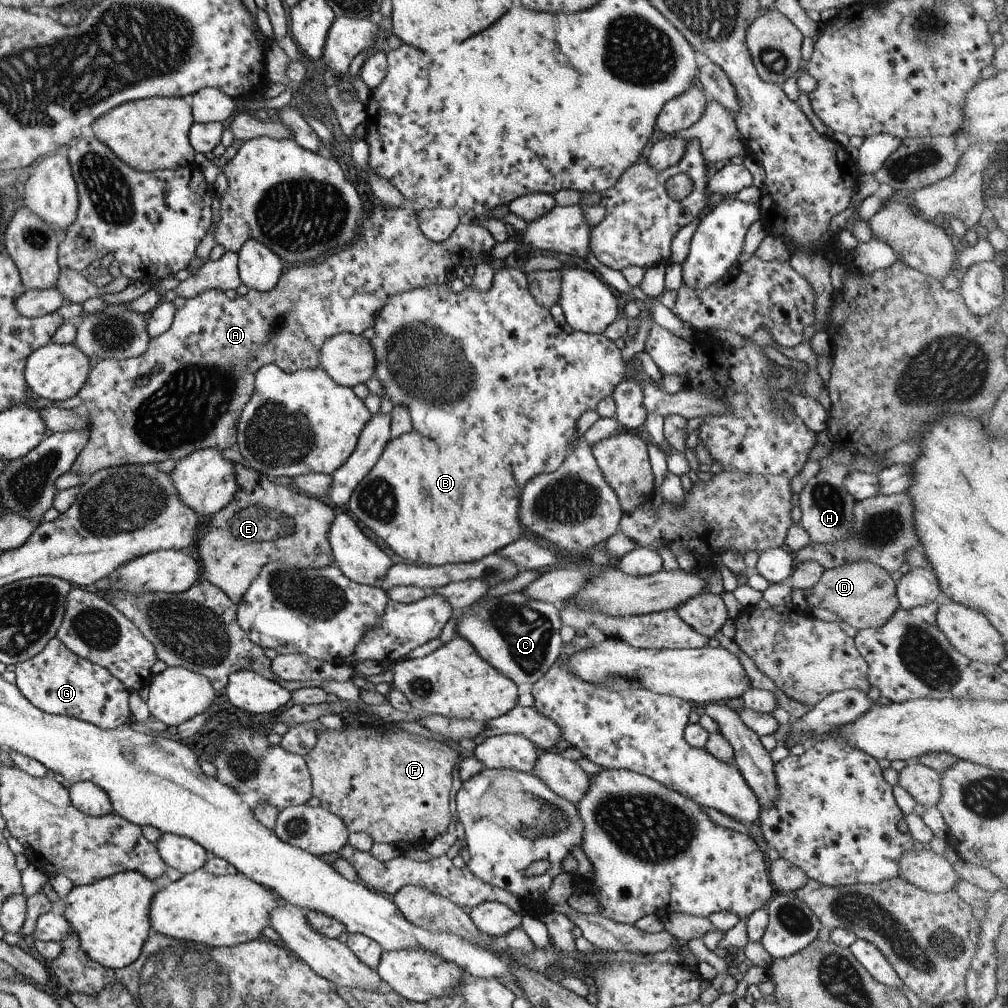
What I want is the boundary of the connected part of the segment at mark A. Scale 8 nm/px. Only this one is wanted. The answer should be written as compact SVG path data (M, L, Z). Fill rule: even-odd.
M380 205L368 206L366 216L359 222L355 240L351 241L348 245L343 245L330 255L327 254L318 264L299 263L298 265L286 266L281 271L279 280L277 280L275 286L271 287L271 290L261 292L249 289L245 295L239 295L235 299L230 300L225 296L223 291L207 289L192 299L185 299L182 308L174 311L174 317L172 318L169 328L154 339L150 338L145 352L142 352L139 356L131 357L130 359L120 361L105 359L91 364L86 381L76 392L76 395L81 398L81 409L87 413L92 428L87 444L75 457L69 471L80 474L83 478L87 478L95 471L109 467L144 465L149 463L155 465L157 462L163 460L178 461L180 458L186 457L191 451L199 449L222 451L225 450L225 448L231 448L231 446L236 443L237 419L245 403L251 396L252 390L254 389L254 374L259 368L263 365L272 364L277 365L277 368L280 368L284 373L292 373L296 370L314 369L319 364L319 353L322 349L322 344L328 338L339 333L361 335L363 330L373 328L374 314L385 306L389 297L411 289L423 288L429 285L442 285L447 282L446 277L452 267L465 260L465 258L479 258L488 255L495 244L495 239L487 232L487 229L479 224L475 224L475 222L471 224L459 223L445 240L436 243L429 240L426 236L423 236L423 233L419 230L414 210L402 208L394 209L391 207L383 208Z

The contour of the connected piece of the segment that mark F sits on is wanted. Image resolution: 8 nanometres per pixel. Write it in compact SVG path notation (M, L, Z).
M345 722L339 730L327 729L316 736L315 746L304 756L311 779L312 796L319 799L320 807L328 810L343 821L349 833L366 832L373 843L392 844L395 848L405 851L409 846L426 846L433 839L445 832L449 824L449 788L451 788L451 770L460 760L457 751L445 742L426 738L418 733L408 731L390 731L383 726L369 725L361 729L351 729Z

